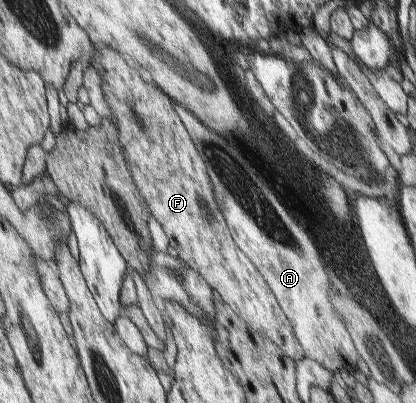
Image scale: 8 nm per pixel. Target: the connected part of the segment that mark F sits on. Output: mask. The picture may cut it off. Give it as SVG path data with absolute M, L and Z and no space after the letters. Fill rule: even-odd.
M97 47L91 65L102 74L102 88L106 102L116 120L115 125L119 130L119 145L123 147L123 160L127 171L129 171L137 191L140 191L145 198L149 211L152 211L152 216L162 227L171 249L175 249L175 255L201 275L216 297L232 307L237 317L245 317L243 321L247 323L249 329L259 331L259 319L261 319L261 333L271 343L275 343L293 361L303 359L302 347L295 337L293 326L284 313L279 313L279 317L275 317L275 313L271 313L271 292L266 281L258 269L255 269L255 266L246 258L246 254L243 254L242 250L238 248L238 244L226 226L222 211L216 204L204 161L195 149L179 116L173 111L173 105L167 99L166 94L157 89L155 85L143 81L141 73L137 71L138 65L133 67L132 62L116 49Z

